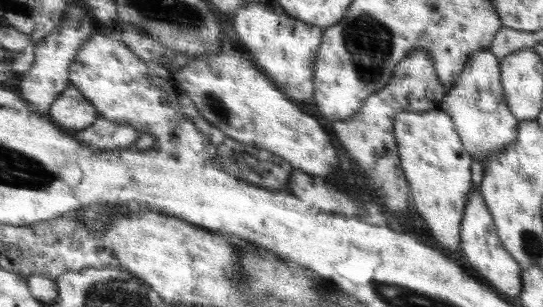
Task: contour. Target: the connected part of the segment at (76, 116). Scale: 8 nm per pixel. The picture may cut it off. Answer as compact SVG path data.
M75 84L55 101L49 115L63 129L74 133L89 128L101 118L95 103Z

